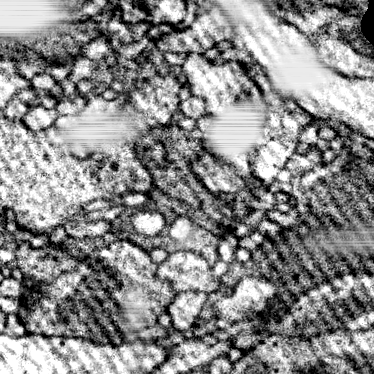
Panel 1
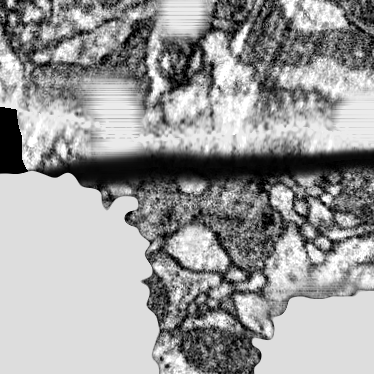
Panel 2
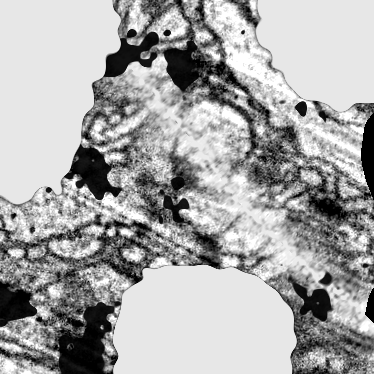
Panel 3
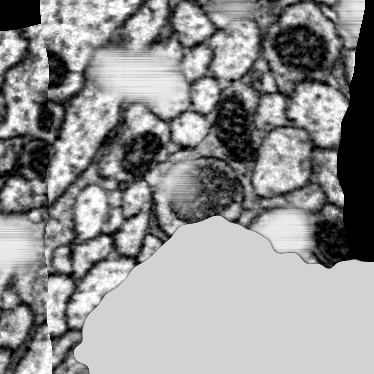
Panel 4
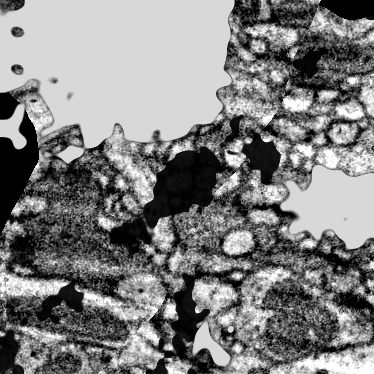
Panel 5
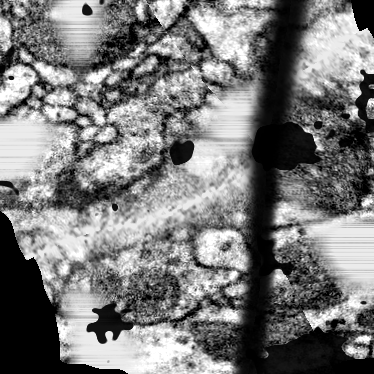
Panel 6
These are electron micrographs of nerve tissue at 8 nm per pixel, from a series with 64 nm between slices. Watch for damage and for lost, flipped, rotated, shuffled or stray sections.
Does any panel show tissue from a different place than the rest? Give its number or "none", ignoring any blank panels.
4

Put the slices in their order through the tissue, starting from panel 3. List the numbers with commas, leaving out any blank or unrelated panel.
3, 1, 5, 6, 2

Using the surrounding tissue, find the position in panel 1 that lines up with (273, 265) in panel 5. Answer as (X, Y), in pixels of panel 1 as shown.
(112, 247)

